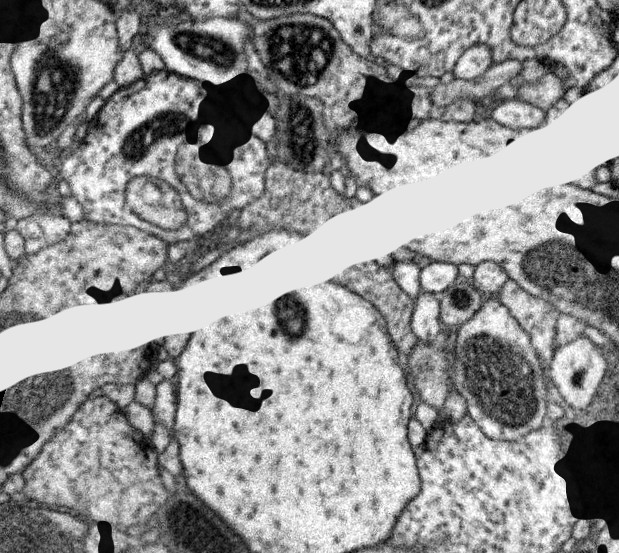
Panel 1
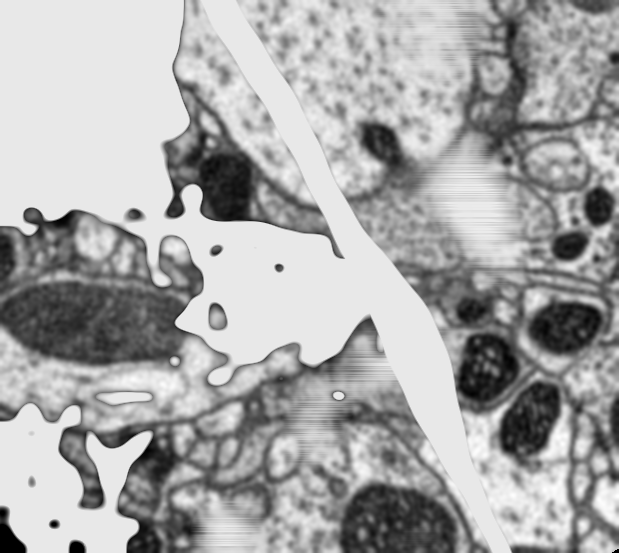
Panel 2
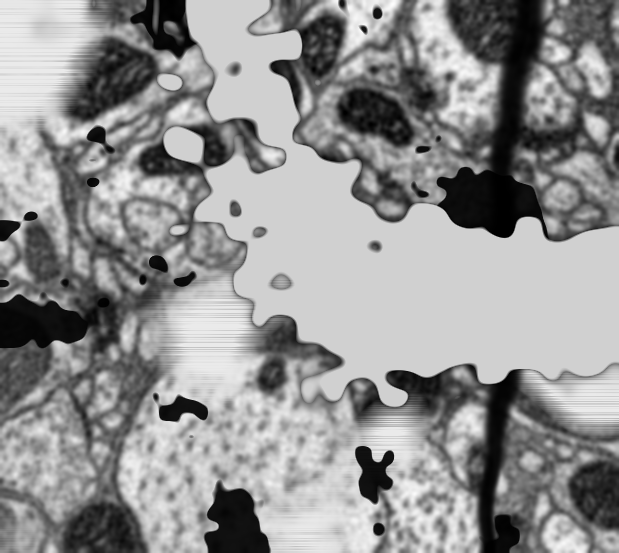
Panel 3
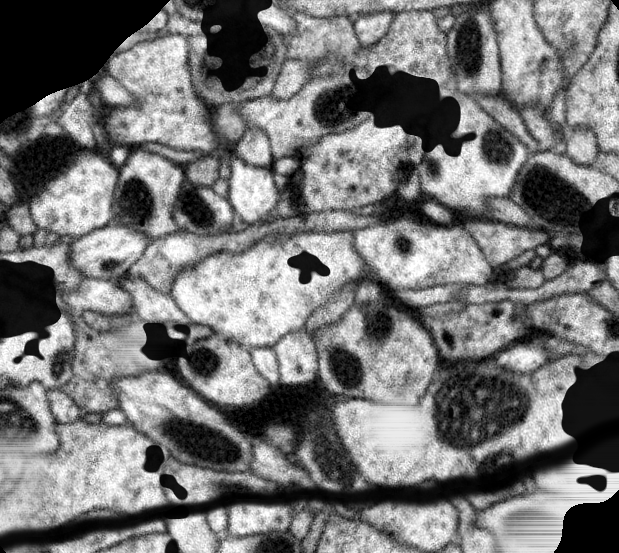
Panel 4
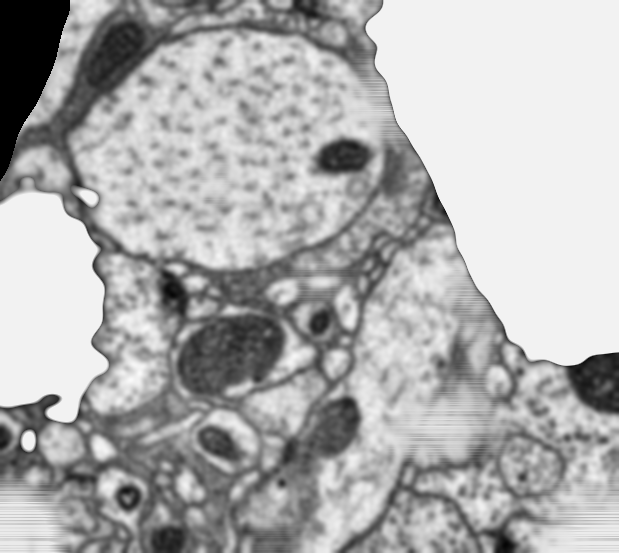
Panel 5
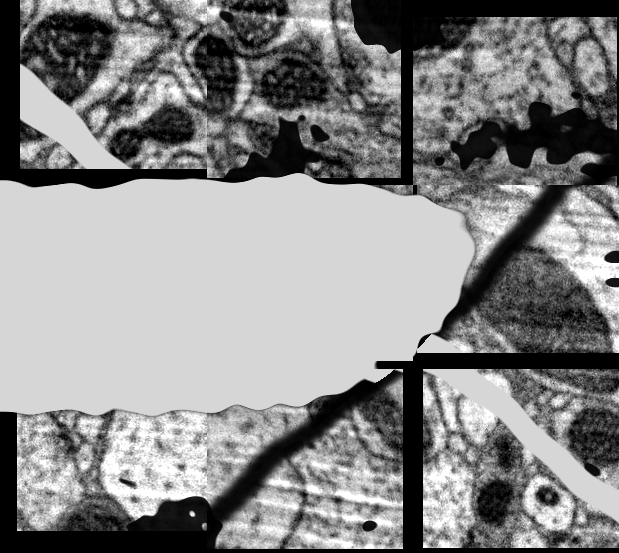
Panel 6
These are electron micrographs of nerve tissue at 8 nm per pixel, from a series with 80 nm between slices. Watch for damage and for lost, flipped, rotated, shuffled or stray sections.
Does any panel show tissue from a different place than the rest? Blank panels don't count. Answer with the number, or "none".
4

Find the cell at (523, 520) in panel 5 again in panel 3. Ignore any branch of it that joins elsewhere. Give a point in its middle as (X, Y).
(590, 60)

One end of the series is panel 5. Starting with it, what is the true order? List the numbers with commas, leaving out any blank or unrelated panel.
5, 1, 2, 6, 3

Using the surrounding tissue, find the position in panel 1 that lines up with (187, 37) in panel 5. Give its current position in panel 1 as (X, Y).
(188, 464)

